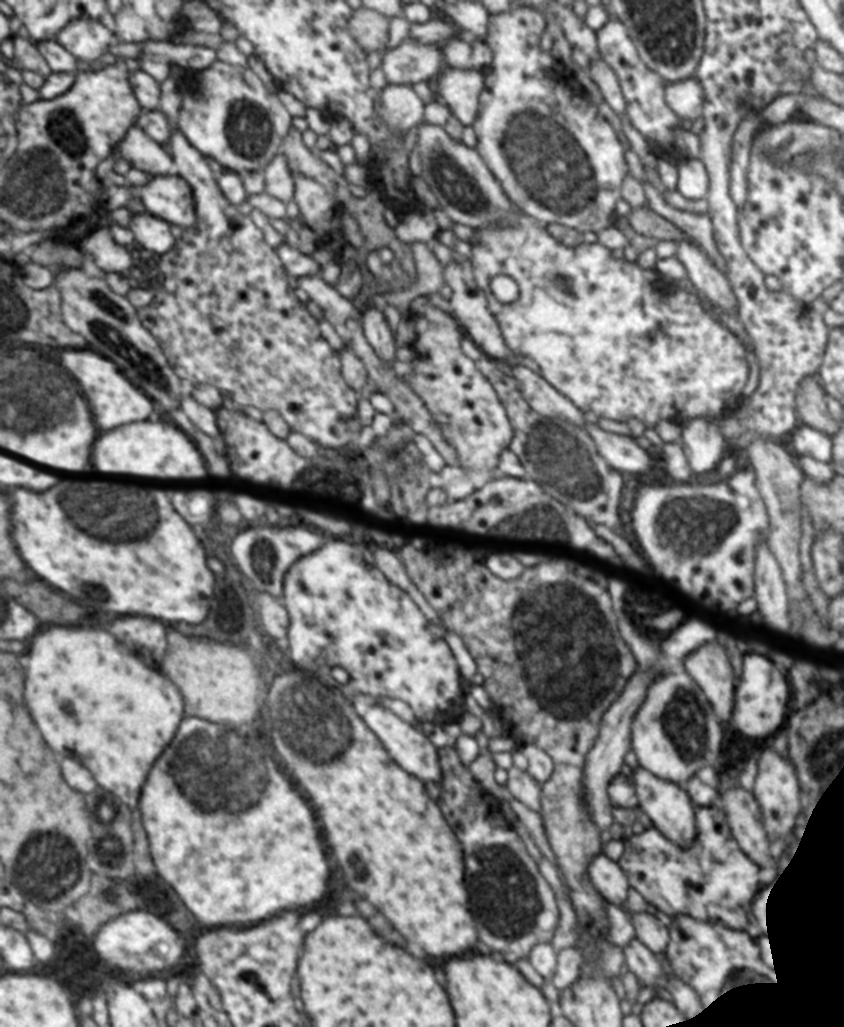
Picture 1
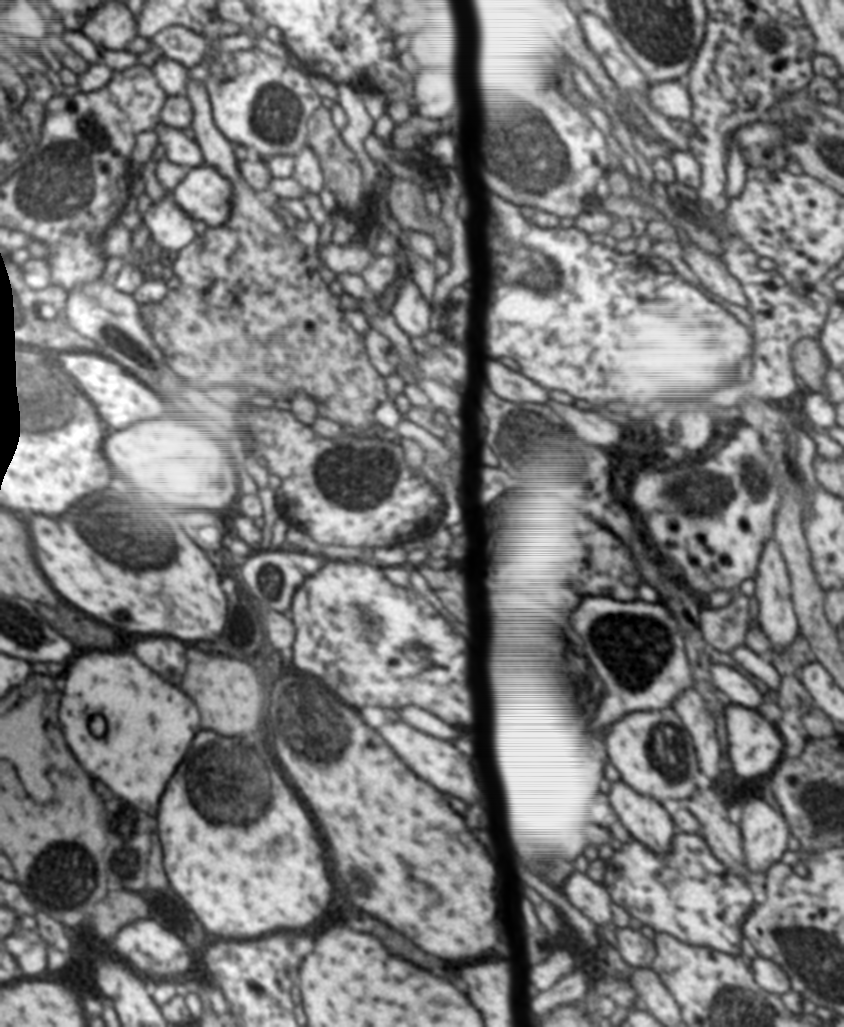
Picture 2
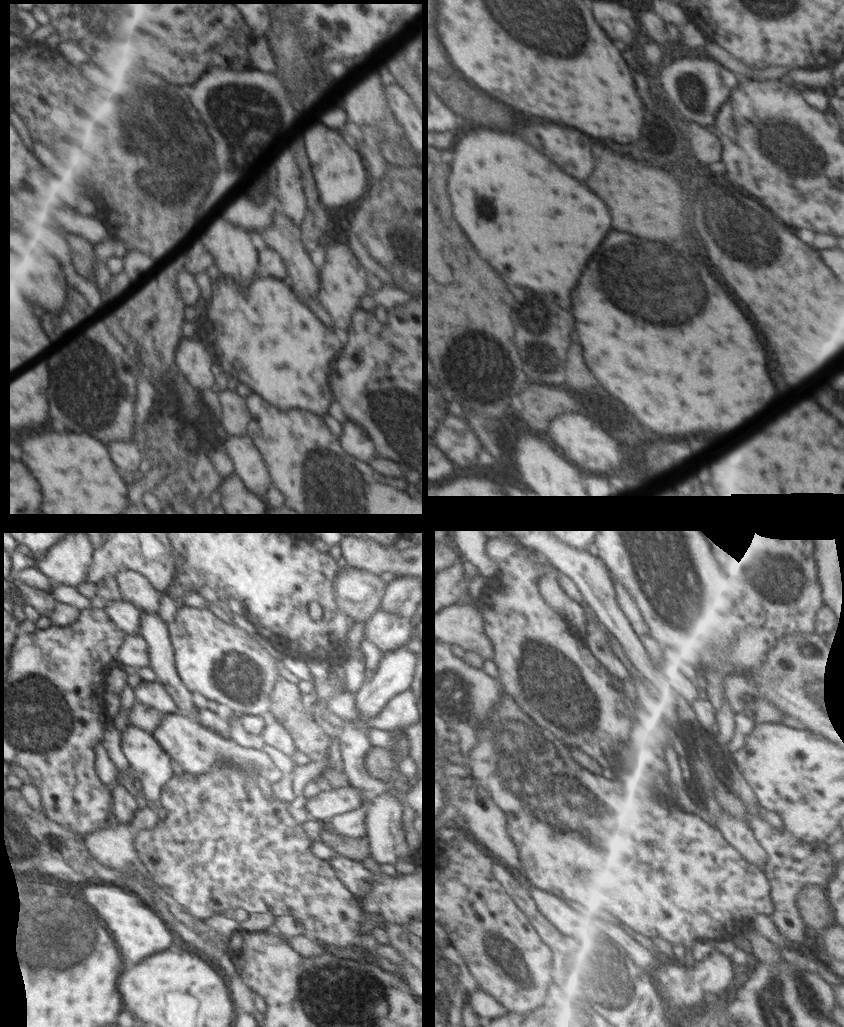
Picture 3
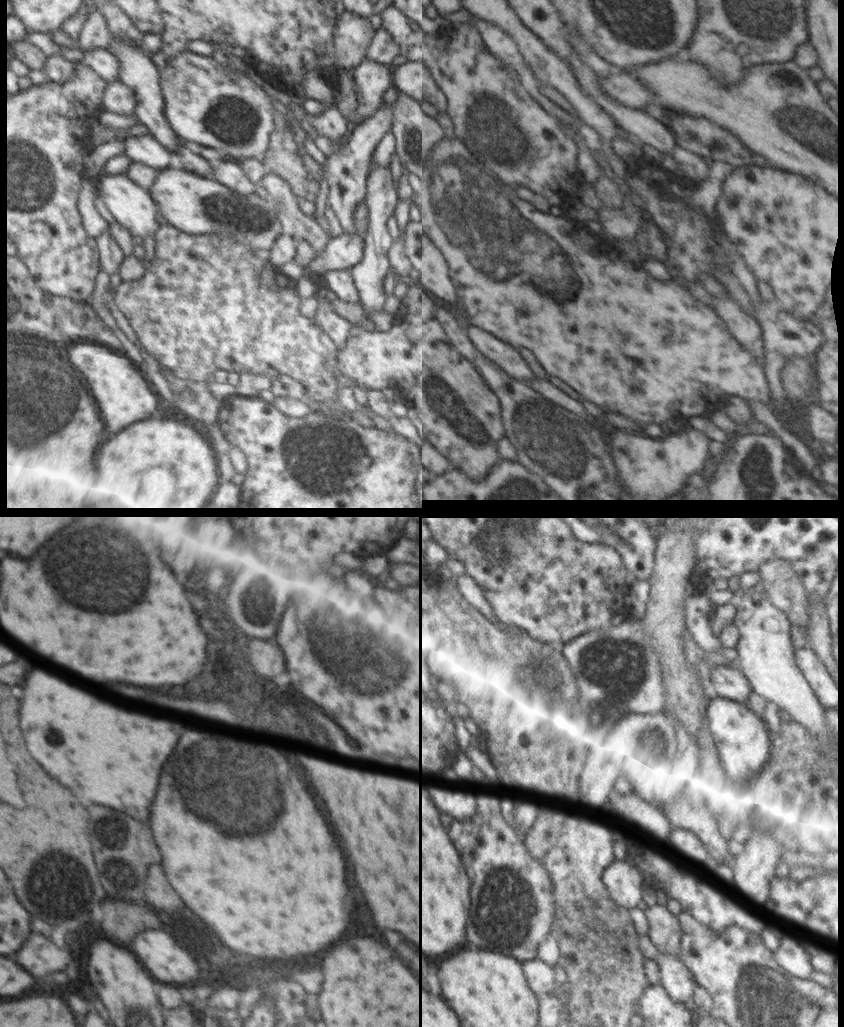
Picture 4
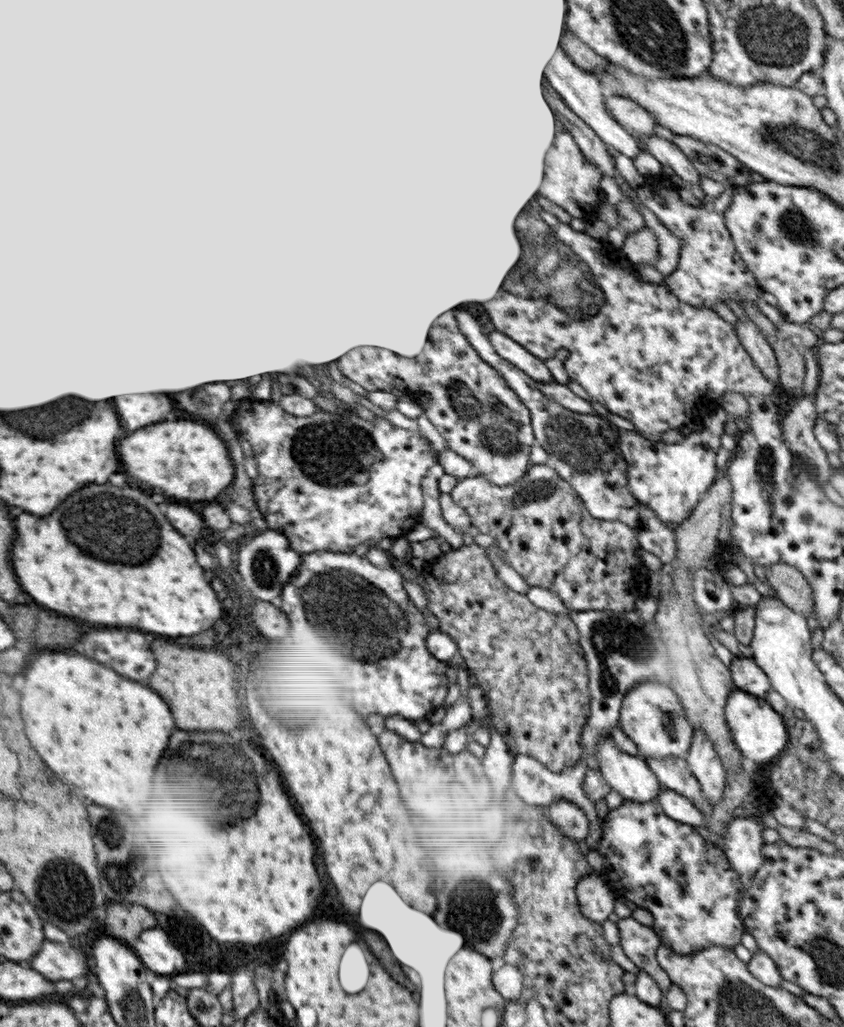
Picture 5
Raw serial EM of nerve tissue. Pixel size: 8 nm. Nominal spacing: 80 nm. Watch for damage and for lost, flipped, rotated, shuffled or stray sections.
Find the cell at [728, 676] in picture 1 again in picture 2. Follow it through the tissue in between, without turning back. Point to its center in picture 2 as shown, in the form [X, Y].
[691, 709]

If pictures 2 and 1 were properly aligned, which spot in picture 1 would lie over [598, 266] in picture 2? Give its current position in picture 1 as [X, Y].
[619, 283]

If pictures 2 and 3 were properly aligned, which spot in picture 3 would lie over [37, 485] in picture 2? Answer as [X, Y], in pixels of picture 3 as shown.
[42, 1020]

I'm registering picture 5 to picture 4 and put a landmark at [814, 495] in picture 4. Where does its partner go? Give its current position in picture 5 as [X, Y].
[821, 503]

